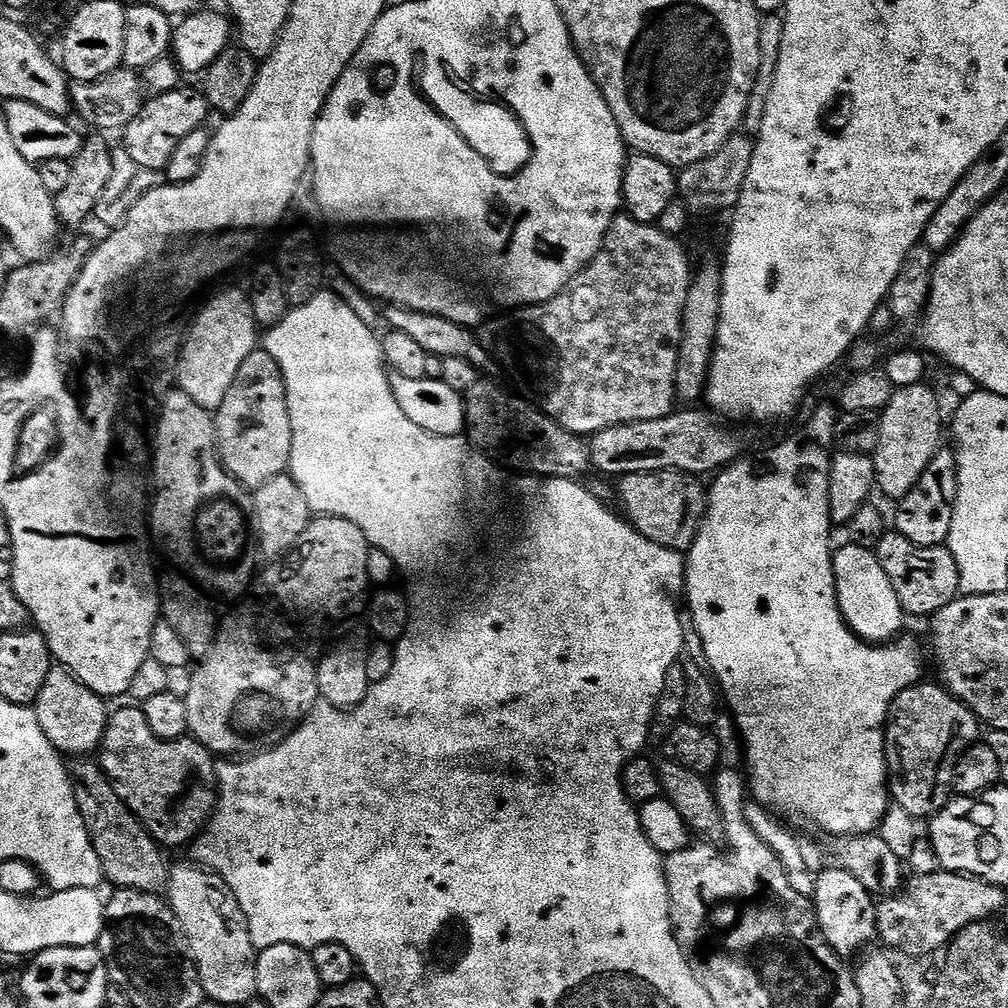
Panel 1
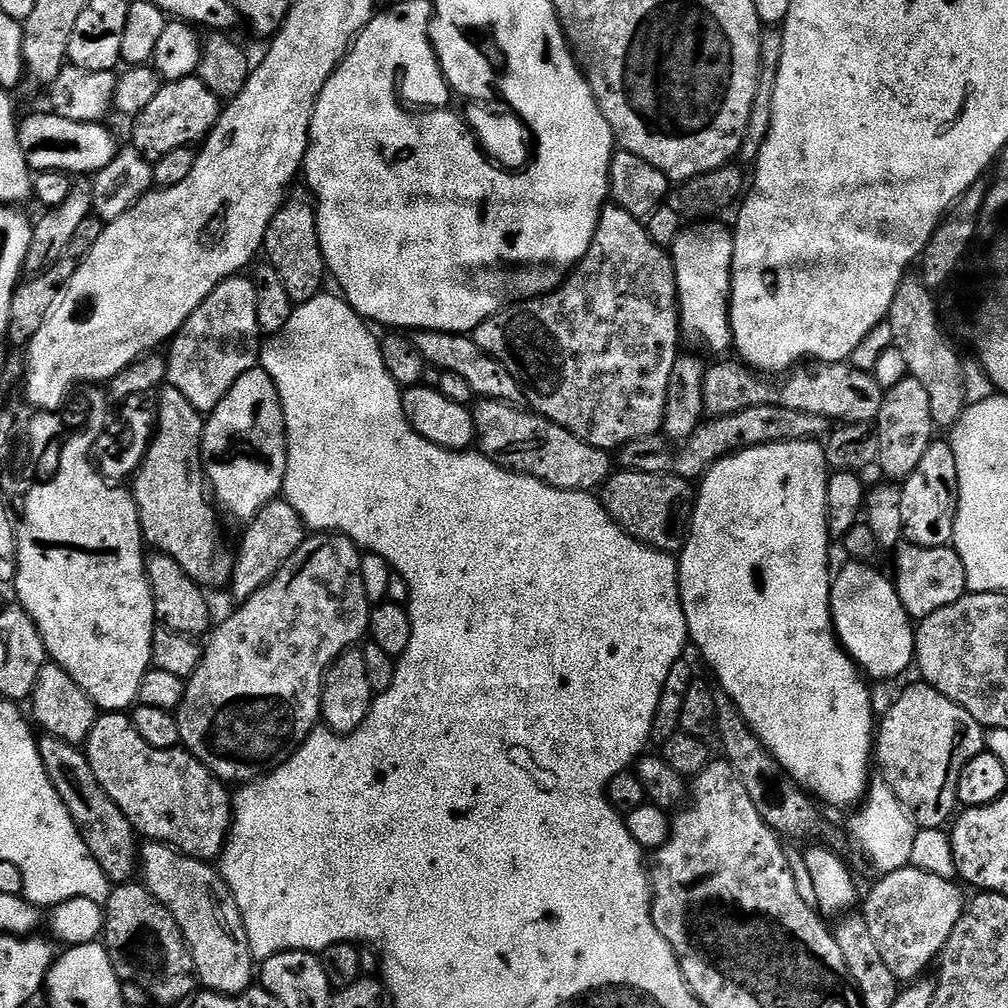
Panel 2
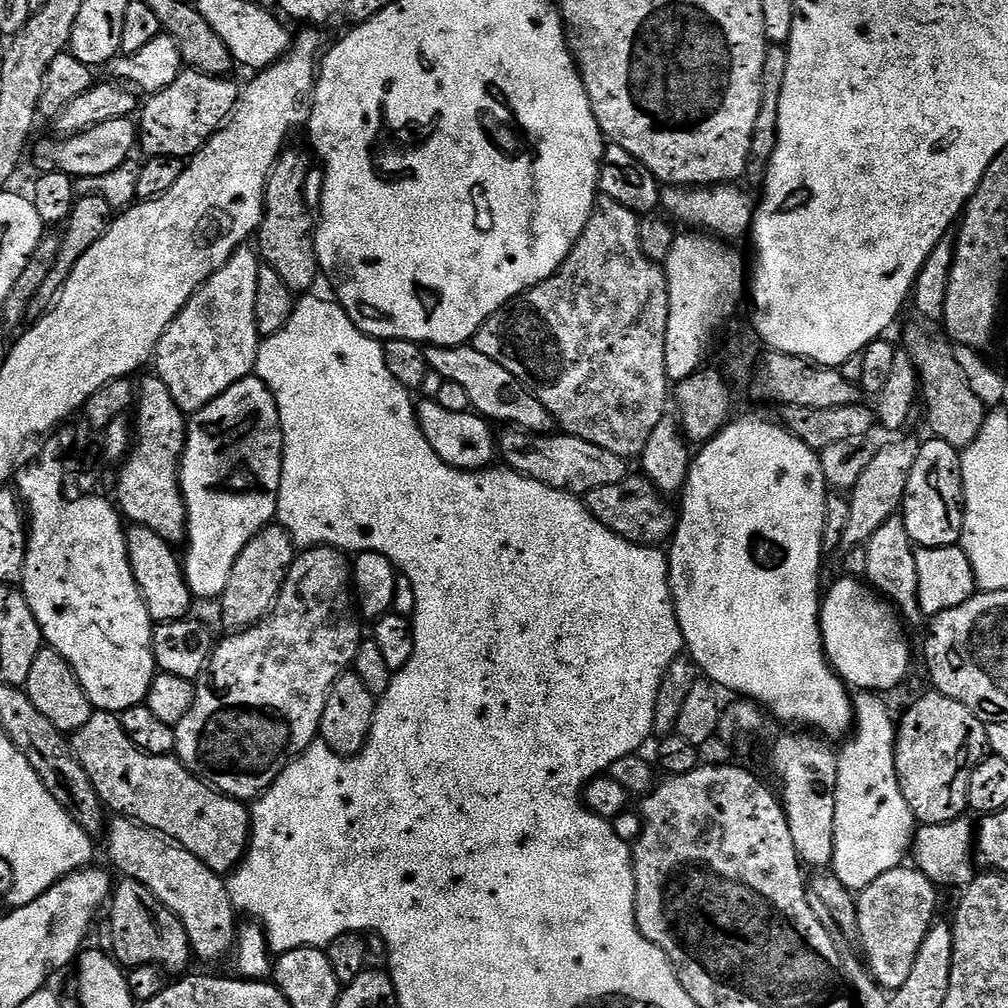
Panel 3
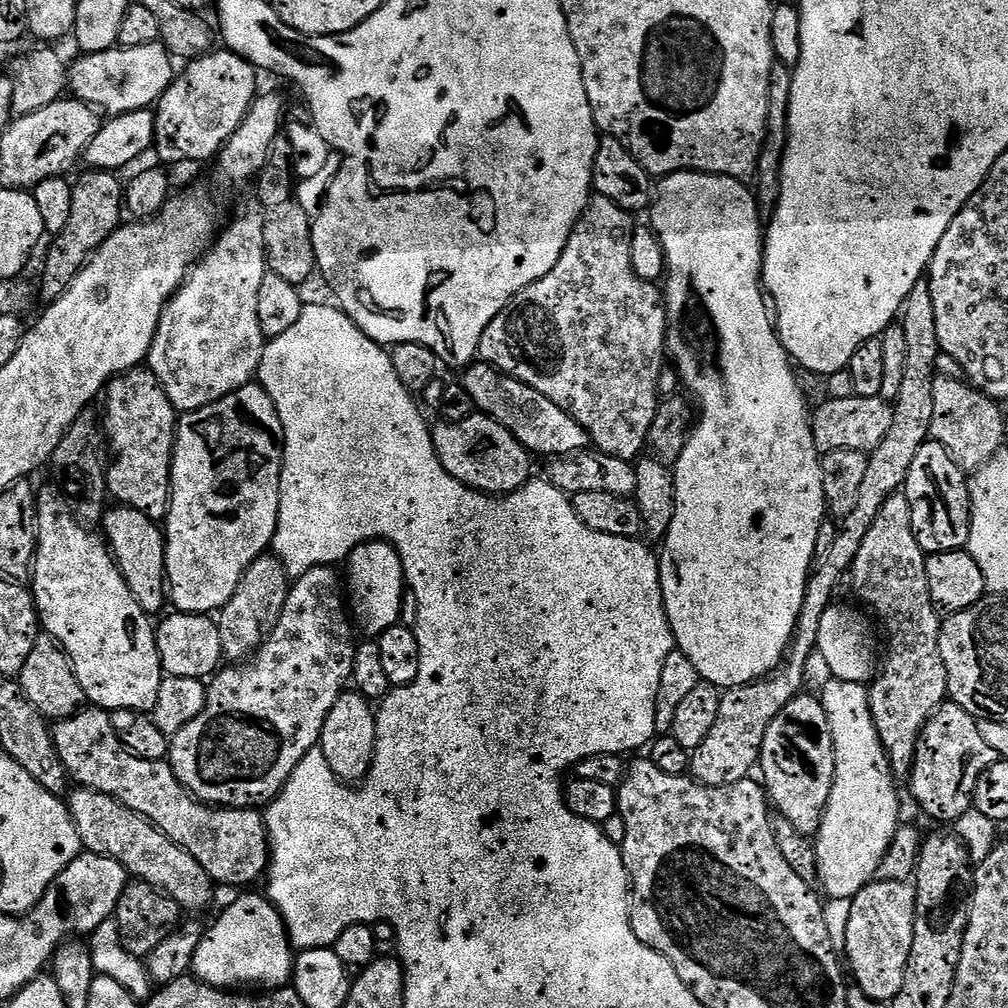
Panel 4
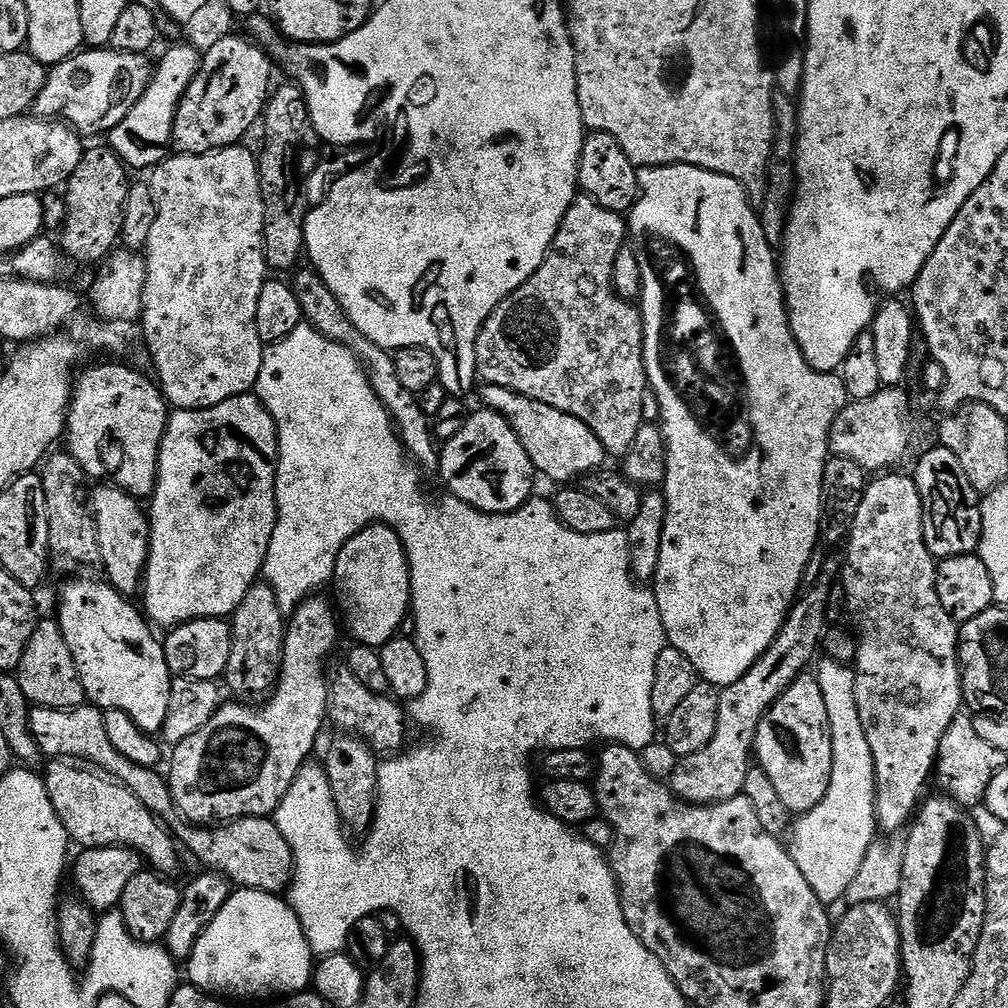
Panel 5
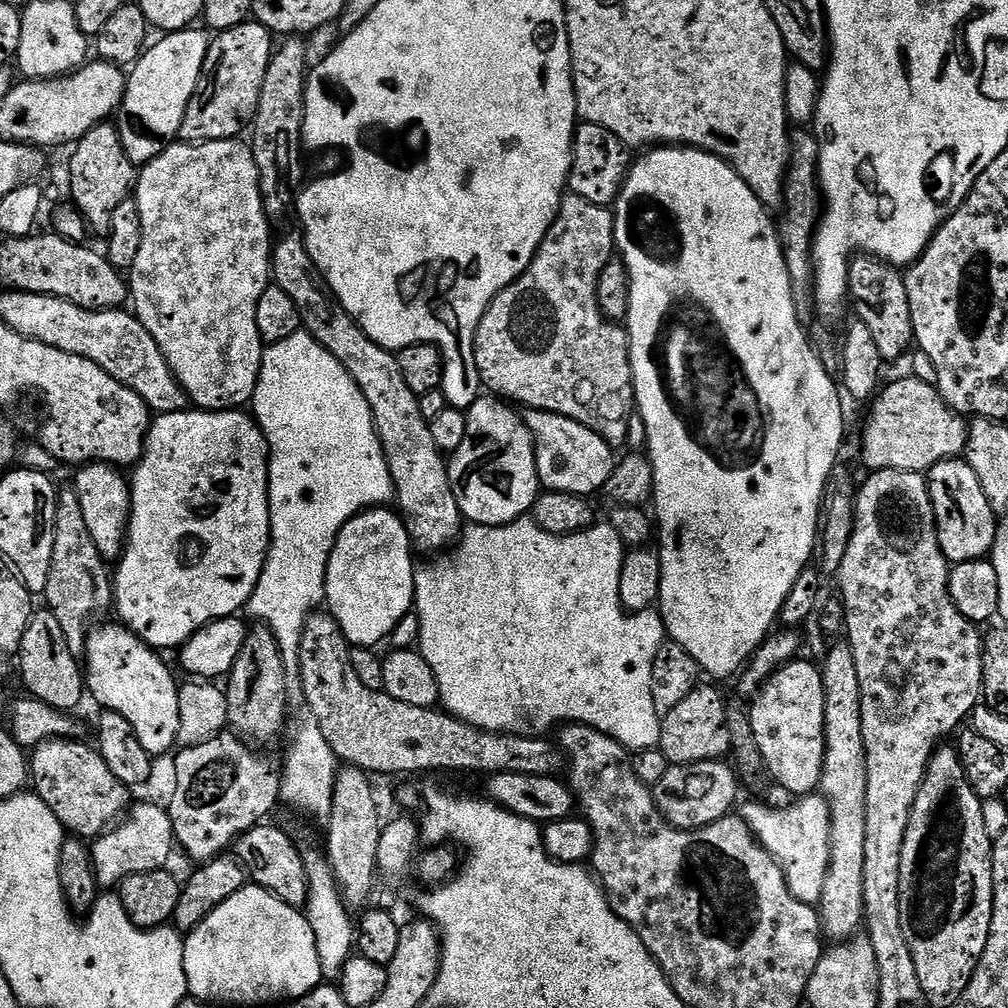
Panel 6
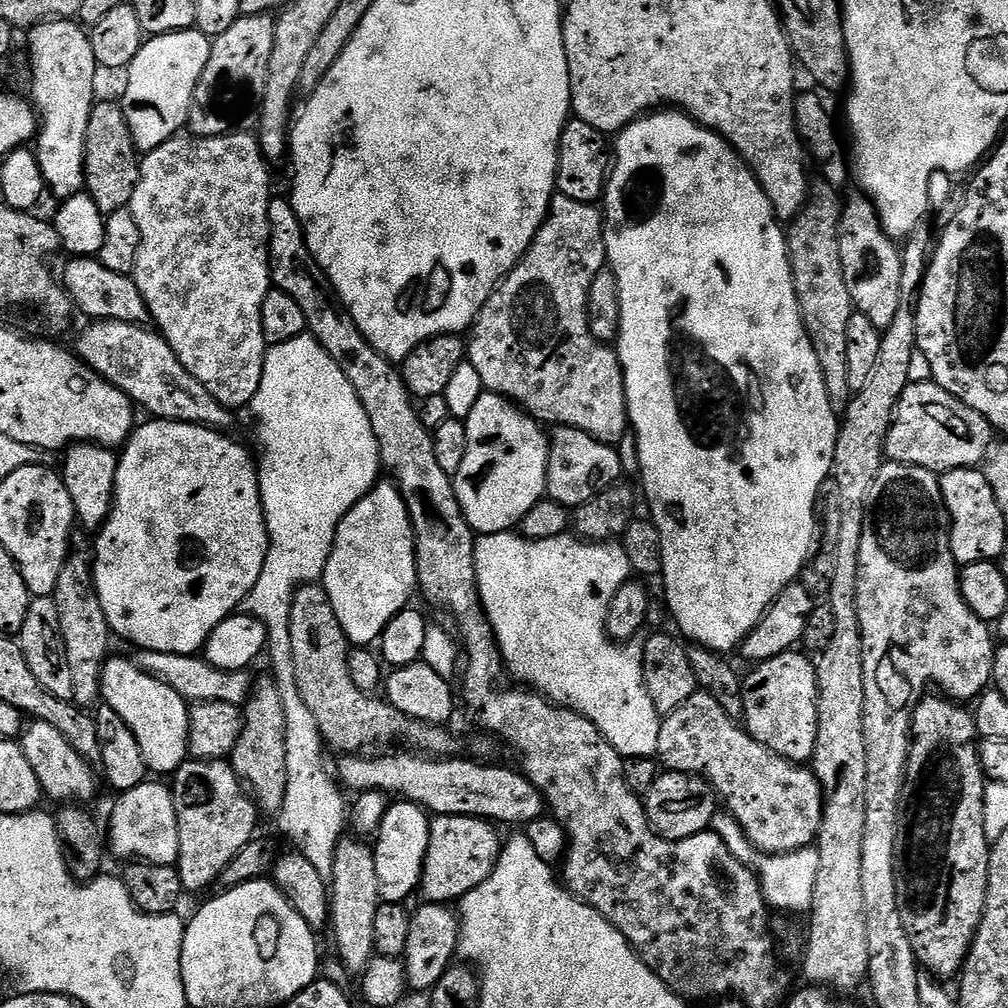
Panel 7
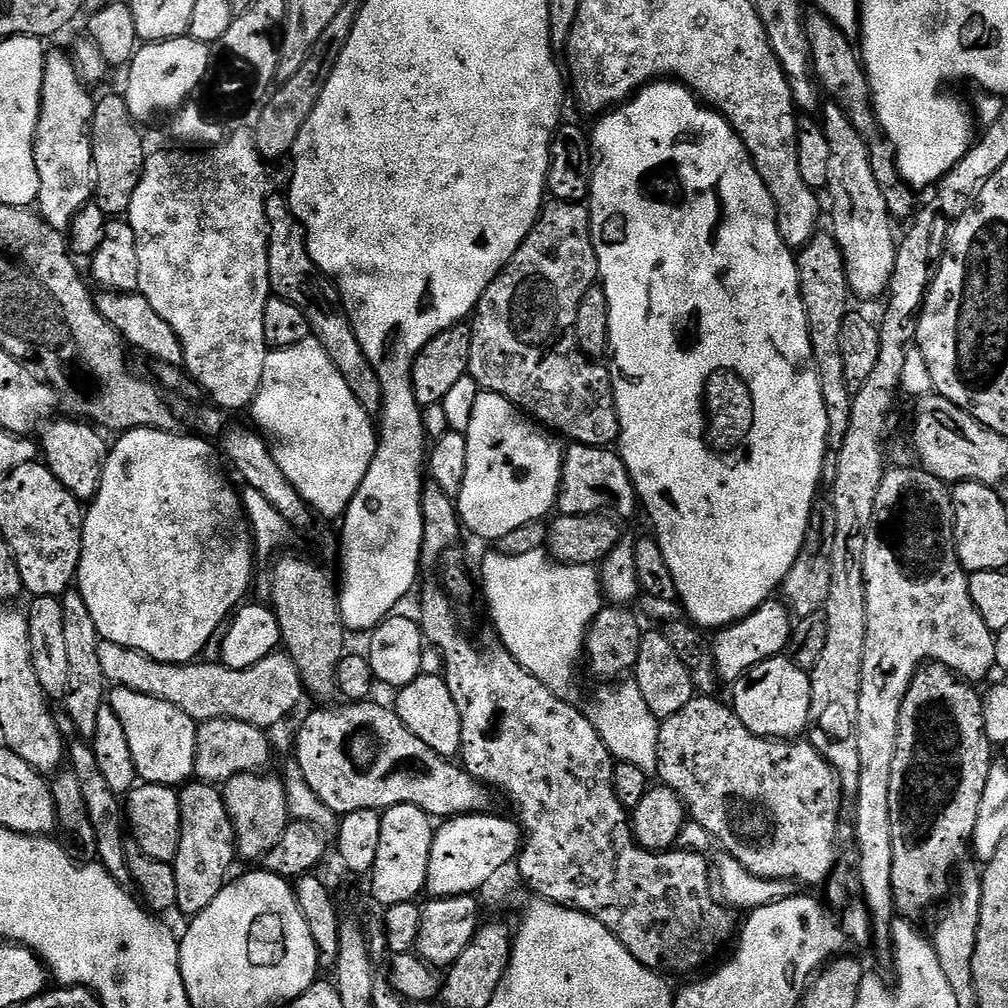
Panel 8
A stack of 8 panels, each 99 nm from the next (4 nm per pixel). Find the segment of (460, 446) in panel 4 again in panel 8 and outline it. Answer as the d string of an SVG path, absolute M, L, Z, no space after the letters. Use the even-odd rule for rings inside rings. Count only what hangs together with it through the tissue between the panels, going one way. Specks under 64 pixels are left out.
M481 391L480 397L474 402L474 414L470 414L470 426L466 435L468 437L466 442L466 478L462 482L462 490L458 497L458 511L463 527L467 531L469 528L474 535L481 536L484 540L499 542L503 536L510 534L510 530L518 530L518 526L526 526L535 520L544 520L547 517L547 512L556 508L556 495L560 493L560 479L562 478L562 466L564 465L564 448L555 435L546 434L545 429L537 421L525 415L515 404L510 403L505 396L486 391Z

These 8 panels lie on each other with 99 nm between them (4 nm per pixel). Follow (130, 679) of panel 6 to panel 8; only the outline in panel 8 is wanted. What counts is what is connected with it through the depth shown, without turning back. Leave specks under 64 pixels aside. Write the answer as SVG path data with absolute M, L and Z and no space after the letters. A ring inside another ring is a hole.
M113 687L107 693L106 704L114 710L114 714L118 714L122 727L126 730L126 738L130 741L130 754L134 754L136 775L143 783L183 786L193 779L196 770L197 721L191 720L186 713L178 710L178 706L170 702L162 702L150 694L142 694L129 688Z

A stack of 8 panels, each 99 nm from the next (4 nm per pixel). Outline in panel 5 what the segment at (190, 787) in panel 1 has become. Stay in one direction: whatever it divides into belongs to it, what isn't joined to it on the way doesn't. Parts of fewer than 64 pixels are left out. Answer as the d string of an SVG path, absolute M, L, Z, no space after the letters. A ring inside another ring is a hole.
M85 702L78 708L66 710L54 710L53 708L33 707L28 713L30 718L30 730L34 734L34 742L38 742L41 753L48 758L67 758L77 762L83 762L109 776L117 784L124 784L161 821L168 822L171 816L177 815L176 803L172 797L172 790L168 787L168 781L157 769L146 766L134 766L118 750L106 735L104 725L104 712ZM247 816L241 820L230 820L219 826L197 826L191 822L180 822L174 828L177 841L209 872L220 873L233 885L253 888L259 892L280 894L292 883L292 851L282 838L275 819L267 816Z

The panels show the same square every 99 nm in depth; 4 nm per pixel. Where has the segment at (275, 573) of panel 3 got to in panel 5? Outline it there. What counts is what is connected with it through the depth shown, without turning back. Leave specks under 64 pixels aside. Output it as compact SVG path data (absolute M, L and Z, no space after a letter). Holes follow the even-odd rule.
M257 582L238 602L236 611L230 617L232 641L230 642L230 662L226 666L223 679L237 692L237 697L264 698L275 689L280 679L280 659L284 653L284 630L286 614L278 606L274 590L266 582Z

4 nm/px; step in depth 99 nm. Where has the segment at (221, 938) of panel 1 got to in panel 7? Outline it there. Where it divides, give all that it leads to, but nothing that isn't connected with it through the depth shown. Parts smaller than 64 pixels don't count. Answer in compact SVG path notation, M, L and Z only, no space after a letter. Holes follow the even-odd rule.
M32 720L27 725L26 731L19 737L18 743L26 754L26 762L30 762L30 767L34 769L34 774L38 777L40 783L40 791L45 797L48 796L52 800L60 800L61 805L79 804L87 805L87 800L92 800L96 796L96 780L98 784L98 776L92 773L93 765L74 750L74 746L70 746L70 742L66 742L66 738L62 738L62 734L58 734L58 730L54 730L54 726L50 726L41 720Z

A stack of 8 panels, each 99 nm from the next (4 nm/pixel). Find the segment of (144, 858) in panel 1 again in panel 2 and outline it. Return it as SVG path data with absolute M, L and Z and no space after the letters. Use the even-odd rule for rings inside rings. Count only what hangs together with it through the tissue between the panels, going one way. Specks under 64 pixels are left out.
M44 734L38 740L42 766L46 766L46 774L50 782L54 782L54 790L58 790L58 798L66 802L66 810L70 810L70 818L74 818L76 829L82 834L90 854L94 854L94 862L102 866L113 885L127 884L138 872L138 833L132 823L118 810L114 798L98 786L98 778L94 778L94 770L90 770L88 757L77 745L66 742L62 738Z

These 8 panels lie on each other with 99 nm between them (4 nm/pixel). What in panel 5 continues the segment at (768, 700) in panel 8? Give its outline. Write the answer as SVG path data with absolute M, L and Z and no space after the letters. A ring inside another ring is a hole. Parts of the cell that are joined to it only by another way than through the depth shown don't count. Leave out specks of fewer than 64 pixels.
M812 674L802 675L774 701L756 731L755 763L766 772L775 793L792 814L814 810L826 798L826 790L830 790L832 739L826 718L828 699Z

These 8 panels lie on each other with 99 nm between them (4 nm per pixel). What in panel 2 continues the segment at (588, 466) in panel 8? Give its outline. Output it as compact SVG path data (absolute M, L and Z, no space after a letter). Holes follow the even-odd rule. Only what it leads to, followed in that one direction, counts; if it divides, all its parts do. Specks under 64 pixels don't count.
M416 332L414 339L418 350L422 350L425 365L439 368L441 372L459 374L466 378L470 390L485 400L501 400L503 404L519 405L522 400L520 383L493 356L487 356L471 335L458 332Z

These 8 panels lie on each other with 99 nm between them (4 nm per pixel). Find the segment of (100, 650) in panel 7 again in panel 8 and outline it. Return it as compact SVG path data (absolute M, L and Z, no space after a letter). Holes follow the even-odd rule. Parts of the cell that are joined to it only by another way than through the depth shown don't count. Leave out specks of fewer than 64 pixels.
M69 590L62 597L62 631L66 633L66 655L70 661L70 686L66 686L62 708L74 722L76 736L91 738L98 722L98 710L106 707L106 681L98 658L101 642L98 626L94 626L94 618L90 618L90 610L86 610L79 590Z

